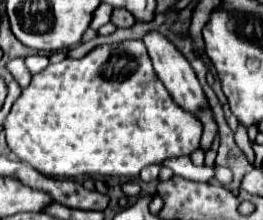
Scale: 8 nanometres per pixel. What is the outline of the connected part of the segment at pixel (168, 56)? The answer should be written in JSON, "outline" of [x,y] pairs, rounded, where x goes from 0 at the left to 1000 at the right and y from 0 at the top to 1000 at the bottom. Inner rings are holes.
{"outline":[[[593,145],[555,155],[548,200],[555,200],[555,218],[563,218],[563,255],[570,255],[578,291],[586,291],[586,318],[593,318],[593,336],[601,336],[601,355],[624,373],[639,427],[662,436],[662,464],[669,464],[692,500],[715,500],[722,518],[745,518],[745,536],[768,555],[760,673],[768,673],[776,691],[791,691],[798,664],[806,664],[806,645],[814,645],[814,618],[829,609],[829,573],[821,573],[821,555],[814,555],[814,527],[806,527],[791,445],[783,445],[776,409],[768,409],[768,391],[760,391],[760,373],[753,373],[730,300],[722,300],[715,273],[662,218],[662,200],[654,200],[631,164],[616,164],[616,155],[593,155]]]}

